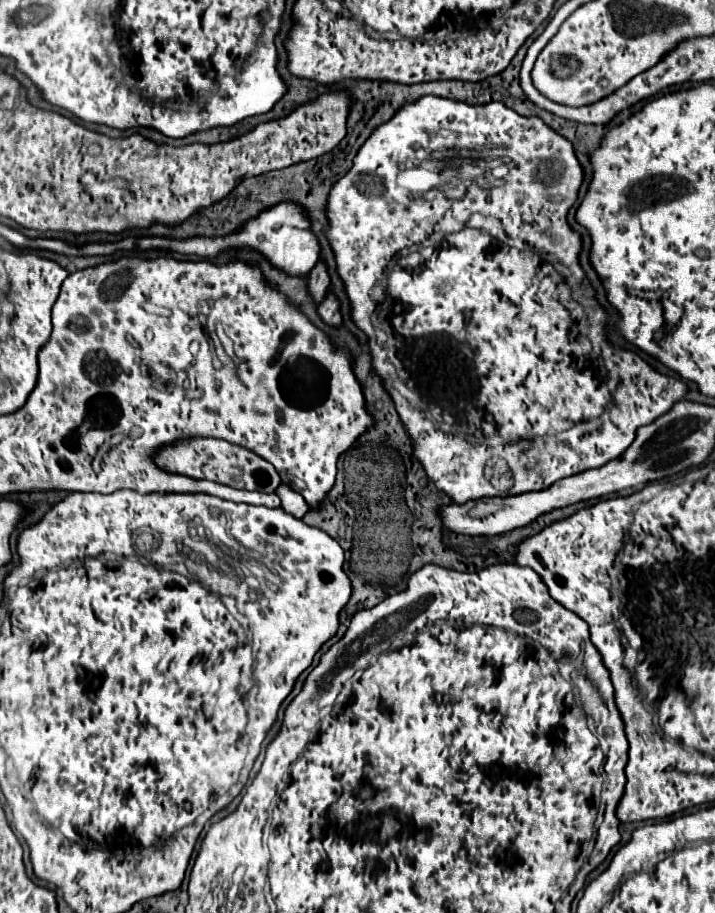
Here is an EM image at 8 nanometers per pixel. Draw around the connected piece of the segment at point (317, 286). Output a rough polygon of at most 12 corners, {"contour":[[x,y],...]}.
{"contour":[[319,260],[309,272],[309,294],[321,302],[329,288],[327,264]]}

